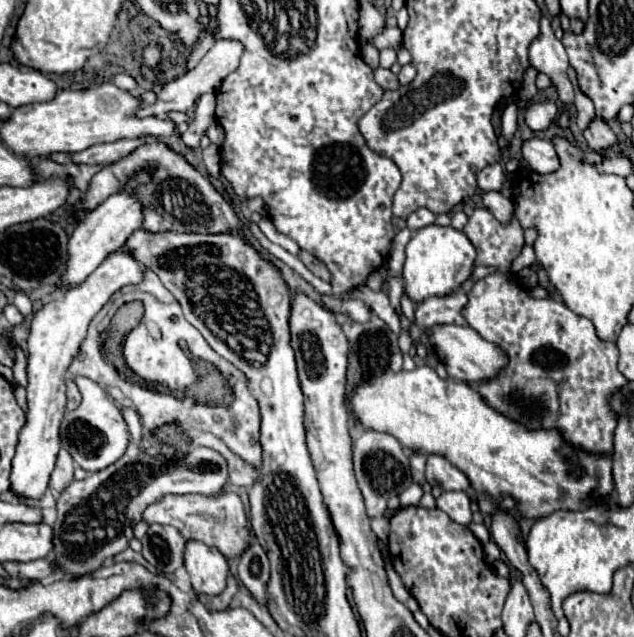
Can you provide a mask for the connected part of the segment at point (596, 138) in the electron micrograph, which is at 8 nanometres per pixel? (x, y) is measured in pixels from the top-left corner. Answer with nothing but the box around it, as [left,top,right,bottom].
[584,118,616,152]

